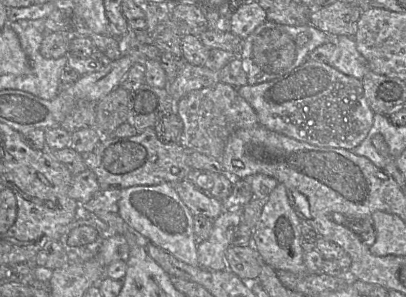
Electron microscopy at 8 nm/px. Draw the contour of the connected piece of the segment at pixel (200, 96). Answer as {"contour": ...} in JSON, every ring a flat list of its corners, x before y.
{"contour":[[222,82,189,92,176,101,174,112,183,123,177,143,188,152,199,152,217,160,223,156,227,139,233,132,260,125,255,110,239,95,237,88]]}

